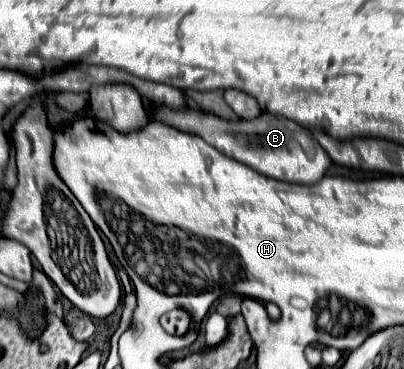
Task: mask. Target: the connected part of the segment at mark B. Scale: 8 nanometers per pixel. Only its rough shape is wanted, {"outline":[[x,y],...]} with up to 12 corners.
{"outline":[[160,108],[154,122],[200,136],[224,156],[292,184],[332,160],[300,124],[262,112],[228,120]]}

